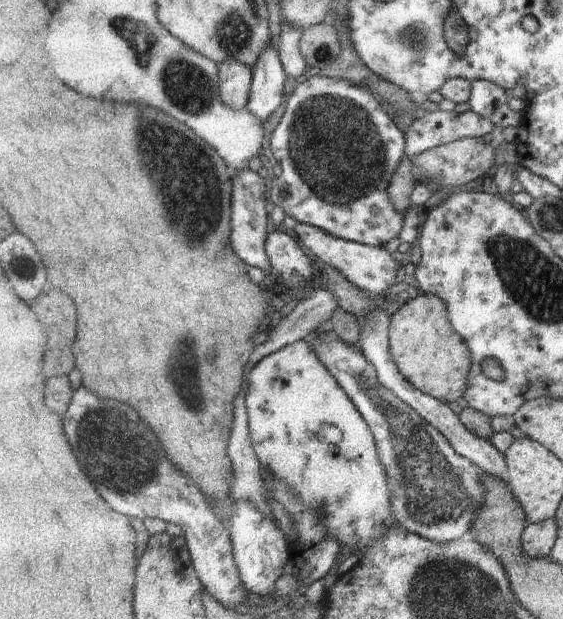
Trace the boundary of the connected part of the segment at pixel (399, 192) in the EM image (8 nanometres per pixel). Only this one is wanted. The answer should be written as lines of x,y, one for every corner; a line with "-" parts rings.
405,155
397,171
393,174
391,184
387,187
394,206
403,215
409,208
414,207
411,195
417,182
414,176
414,159

